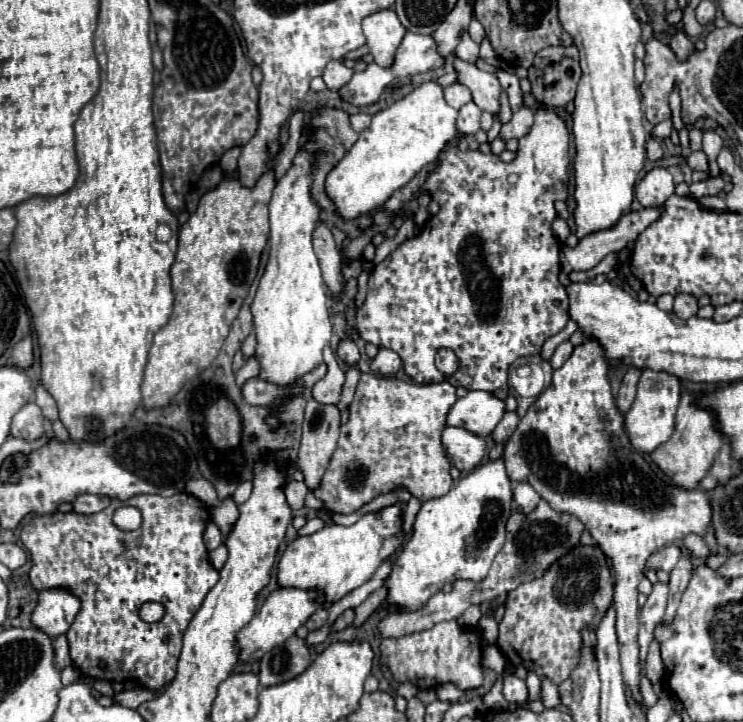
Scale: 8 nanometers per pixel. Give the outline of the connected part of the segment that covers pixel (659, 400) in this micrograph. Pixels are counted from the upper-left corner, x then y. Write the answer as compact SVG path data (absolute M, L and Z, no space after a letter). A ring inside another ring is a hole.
M642 370L638 392L634 398L632 408L626 412L624 428L628 432L630 444L638 452L652 452L660 444L668 442L672 432L674 432L674 418L676 418L676 408L680 402L680 380L668 372L654 372L654 370Z

